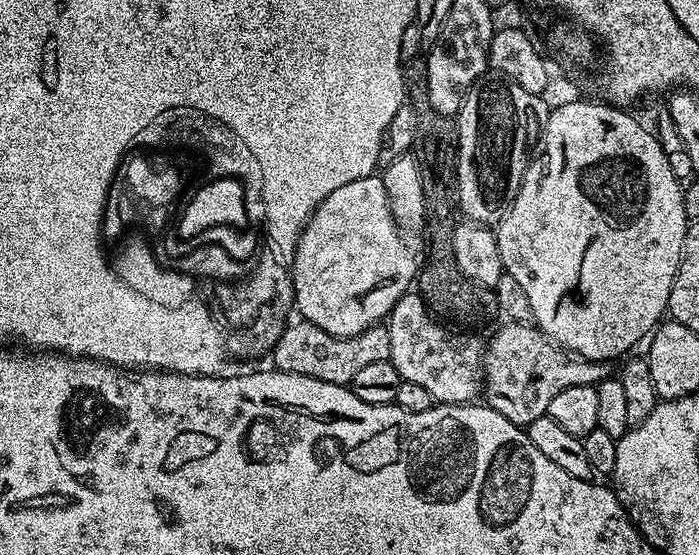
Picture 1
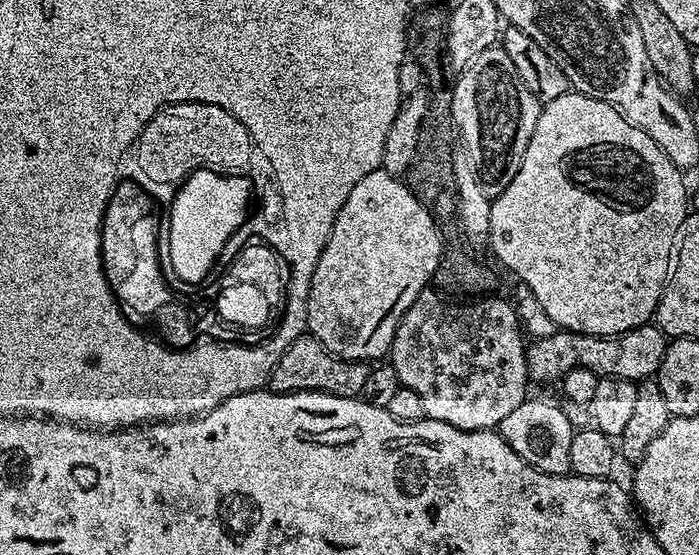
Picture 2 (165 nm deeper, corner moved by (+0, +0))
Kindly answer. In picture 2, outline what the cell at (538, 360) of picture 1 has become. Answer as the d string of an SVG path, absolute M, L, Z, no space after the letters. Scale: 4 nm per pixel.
M655 323L638 326L623 336L587 336L581 332L558 330L553 336L533 339L527 345L529 381L548 384L551 380L563 381L564 376L575 368L585 368L595 376L609 376L639 382L655 377L662 366L669 337Z

